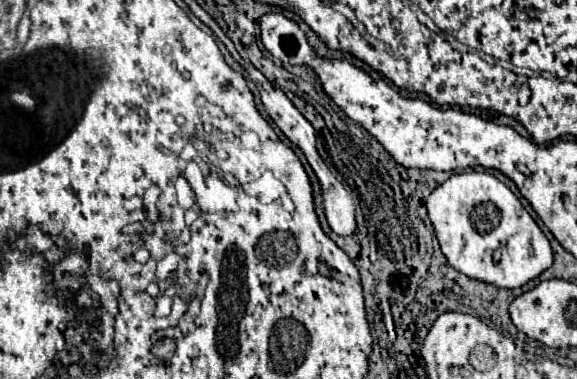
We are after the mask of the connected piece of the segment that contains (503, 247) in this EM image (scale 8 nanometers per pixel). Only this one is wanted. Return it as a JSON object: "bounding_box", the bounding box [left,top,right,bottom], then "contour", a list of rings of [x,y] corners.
{"bounding_box":[427,171,553,289],"contour":[[[487,171],[457,173],[449,177],[445,183],[441,183],[427,199],[427,217],[433,223],[441,251],[447,257],[449,265],[471,279],[491,283],[495,287],[515,289],[533,281],[553,265],[553,251],[543,231],[523,209],[521,201],[511,193],[511,189]]]}

